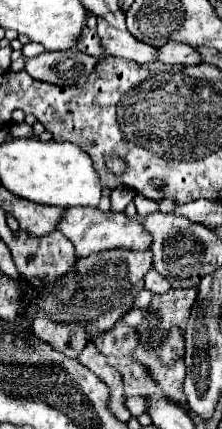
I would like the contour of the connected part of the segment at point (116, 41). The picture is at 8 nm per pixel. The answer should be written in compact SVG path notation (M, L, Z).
M97 18L97 34L101 38L107 56L119 56L125 60L133 60L137 64L157 62L157 48L149 44L141 44L129 32L121 32L111 24L107 24L107 20Z

